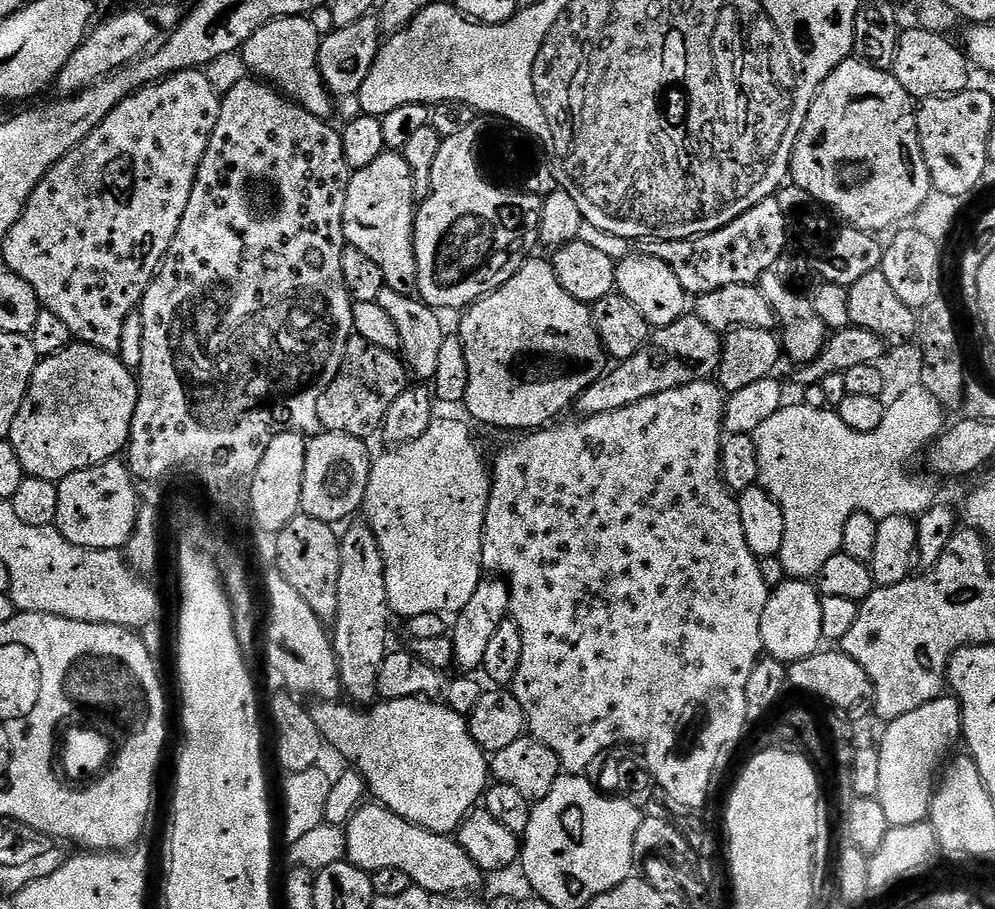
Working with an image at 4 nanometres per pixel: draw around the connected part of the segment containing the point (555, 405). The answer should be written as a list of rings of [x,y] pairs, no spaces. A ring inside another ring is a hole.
[[[530,258],[520,267],[518,274],[514,274],[514,278],[510,278],[510,282],[506,282],[498,290],[494,290],[490,294],[486,294],[480,300],[476,300],[473,304],[468,305],[464,316],[460,320],[460,329],[458,335],[462,346],[466,350],[466,366],[470,370],[470,382],[466,390],[466,398],[463,407],[468,408],[468,412],[480,424],[489,424],[492,428],[524,428],[520,430],[535,430],[551,425],[557,419],[559,412],[564,412],[567,408],[571,409],[576,403],[576,399],[588,389],[592,383],[606,371],[606,353],[604,344],[600,341],[600,335],[596,329],[596,319],[592,316],[592,308],[583,304],[578,298],[574,298],[574,294],[570,294],[562,286],[562,282],[558,282],[558,274],[552,269],[551,263],[547,259],[536,260]]]

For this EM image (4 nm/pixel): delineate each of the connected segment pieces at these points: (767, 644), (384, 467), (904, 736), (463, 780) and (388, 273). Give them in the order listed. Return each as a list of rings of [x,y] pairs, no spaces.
[[[795,578],[785,579],[783,584],[769,591],[766,610],[762,610],[763,651],[769,657],[780,660],[784,665],[789,665],[806,658],[810,654],[821,651],[825,639],[822,634],[822,602],[820,598],[821,595],[816,591],[815,583]]]
[[[433,419],[432,425],[422,434],[422,438],[414,438],[405,444],[398,444],[387,449],[379,457],[373,459],[370,478],[364,495],[363,515],[366,517],[372,529],[376,531],[378,546],[382,550],[382,562],[386,566],[386,594],[388,595],[388,606],[393,613],[396,612],[401,618],[417,616],[418,614],[459,614],[470,602],[474,590],[478,590],[484,572],[482,562],[482,534],[484,533],[484,519],[486,518],[486,506],[490,498],[492,482],[490,479],[490,468],[480,457],[476,444],[472,441],[472,432],[460,420]]]
[[[952,694],[942,695],[934,702],[926,702],[926,706],[918,706],[918,710],[910,710],[910,714],[902,714],[902,718],[891,721],[885,728],[888,729],[885,730],[884,737],[878,741],[880,785],[875,799],[879,800],[882,810],[886,810],[886,822],[889,826],[914,826],[914,822],[928,820],[938,773],[946,757],[953,751],[951,748],[955,746],[956,740],[958,744],[961,739],[959,699]]]
[[[415,696],[376,702],[367,710],[348,702],[316,702],[310,711],[325,745],[349,760],[379,803],[411,824],[447,836],[481,803],[490,783],[489,757],[474,742],[467,719],[447,703]]]
[[[385,151],[370,166],[353,171],[352,181],[346,190],[346,214],[344,215],[344,239],[347,247],[362,250],[382,269],[384,287],[398,290],[398,294],[416,296],[418,286],[418,262],[414,254],[414,226],[418,211],[418,185],[406,166],[406,158],[399,152]]]

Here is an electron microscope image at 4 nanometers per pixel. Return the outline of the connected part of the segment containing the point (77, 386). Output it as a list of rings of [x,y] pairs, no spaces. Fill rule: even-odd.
[[[73,342],[58,354],[45,356],[37,363],[26,398],[18,410],[18,418],[14,418],[14,426],[10,426],[7,441],[14,446],[14,454],[18,454],[25,477],[59,482],[78,470],[115,460],[127,449],[128,439],[132,436],[132,419],[139,401],[137,373],[127,368],[119,355],[98,350],[89,344]]]

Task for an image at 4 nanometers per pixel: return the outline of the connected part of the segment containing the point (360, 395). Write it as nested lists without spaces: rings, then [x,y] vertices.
[[[354,334],[346,346],[346,354],[342,358],[342,366],[338,370],[334,382],[330,382],[330,386],[326,386],[322,398],[318,398],[318,422],[321,429],[325,432],[350,434],[354,438],[367,441],[368,436],[374,435],[375,432],[377,435],[383,429],[384,419],[390,406],[394,406],[394,402],[398,402],[398,398],[404,393],[405,388],[409,387],[409,384],[408,371],[404,369],[404,362],[397,353],[382,350],[382,346],[373,346],[371,342],[366,342],[366,338]]]

